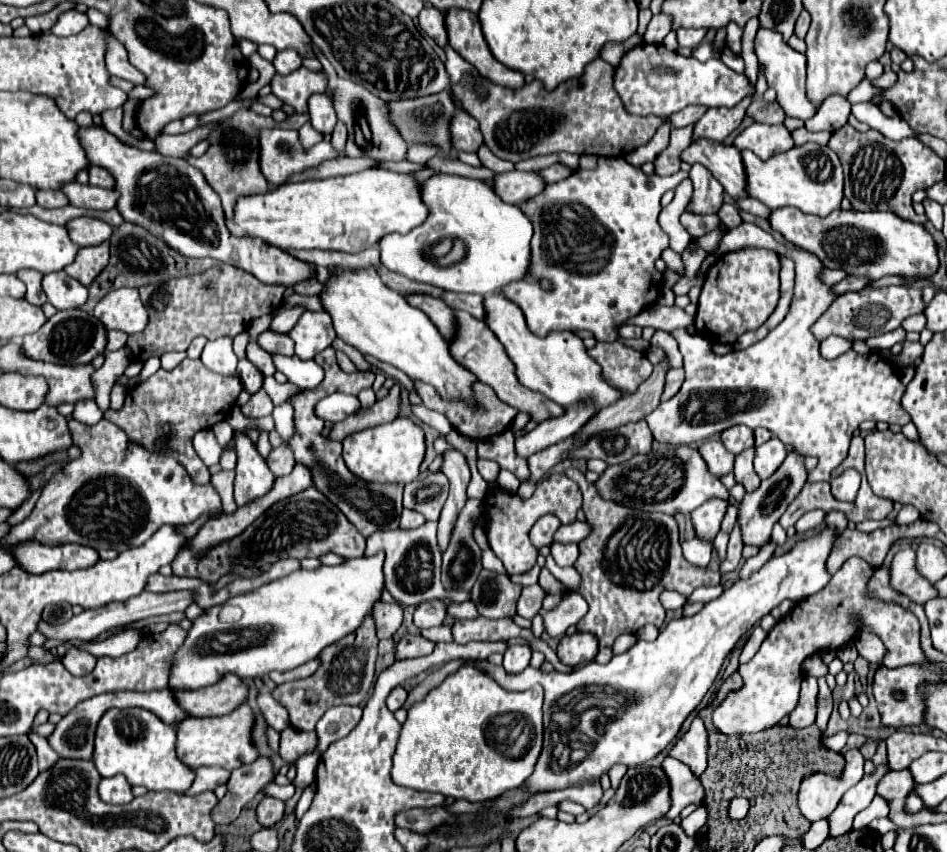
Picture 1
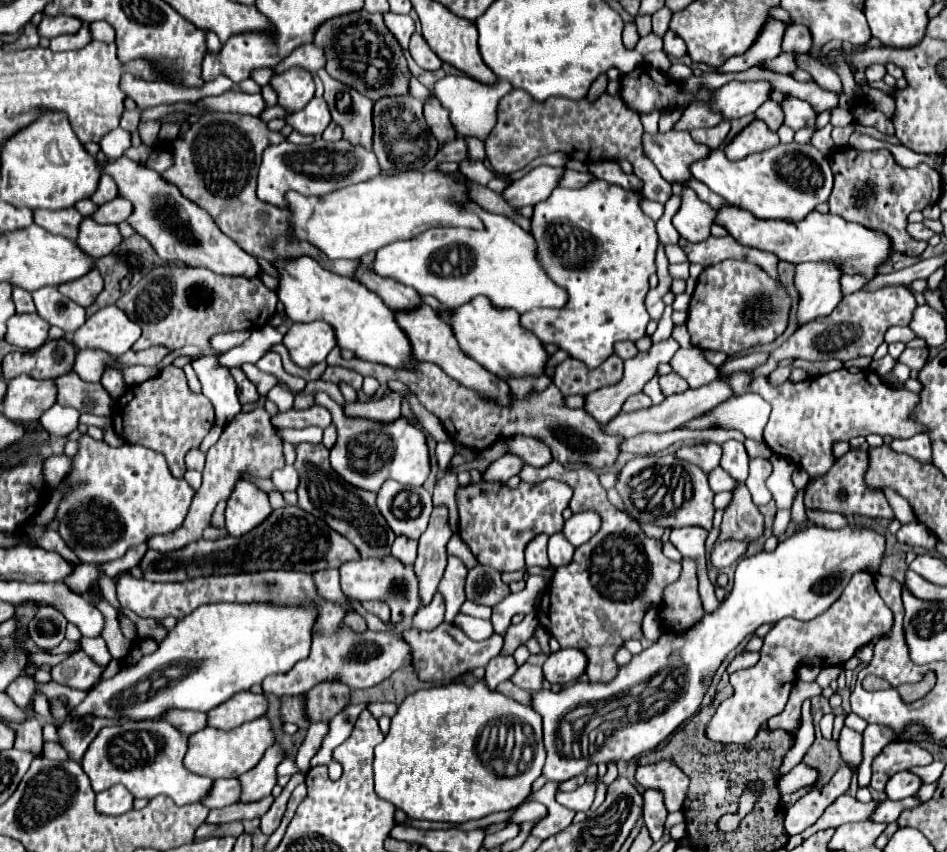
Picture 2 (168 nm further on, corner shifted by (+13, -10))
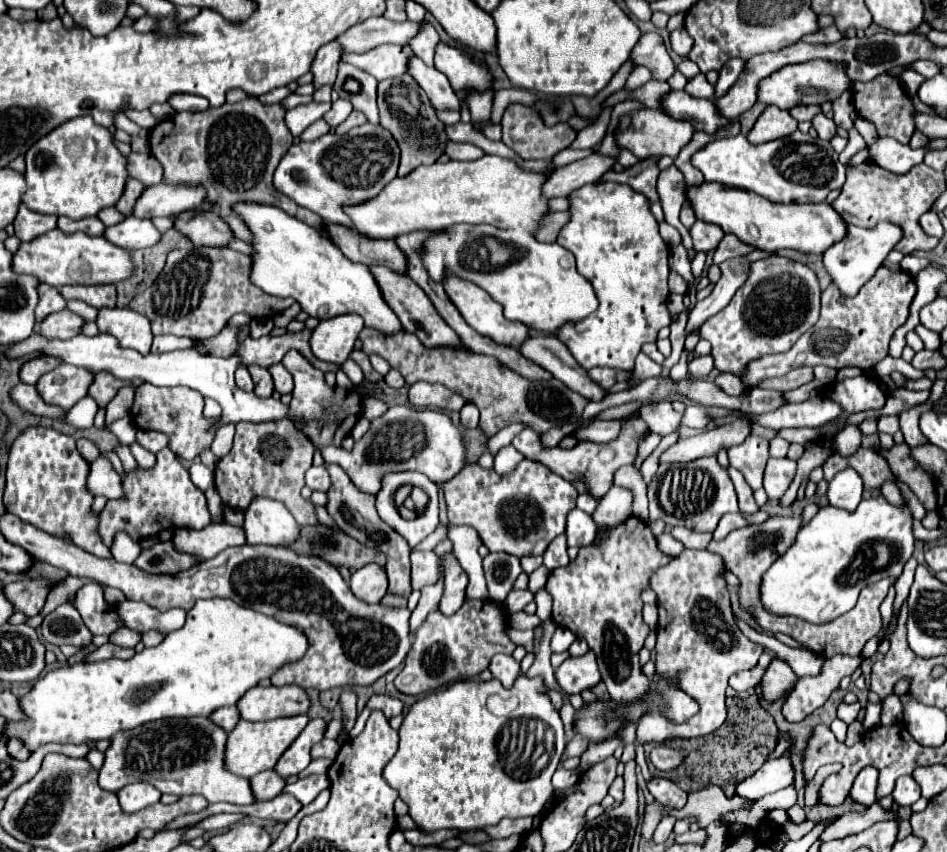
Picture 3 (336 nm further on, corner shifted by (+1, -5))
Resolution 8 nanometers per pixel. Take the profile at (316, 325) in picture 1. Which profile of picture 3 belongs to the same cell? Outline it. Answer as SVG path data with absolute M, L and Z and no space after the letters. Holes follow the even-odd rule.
M338 315L332 319L322 319L312 329L312 353L322 361L342 365L348 359L348 353L354 349L362 327L364 321L360 321L358 315Z

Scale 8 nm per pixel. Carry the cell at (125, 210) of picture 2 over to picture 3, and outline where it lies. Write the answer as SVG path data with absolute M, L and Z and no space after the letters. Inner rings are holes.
M158 183L144 189L144 193L136 199L136 209L132 209L132 215L140 219L170 217L174 213L198 207L204 201L204 195L206 191L202 187Z

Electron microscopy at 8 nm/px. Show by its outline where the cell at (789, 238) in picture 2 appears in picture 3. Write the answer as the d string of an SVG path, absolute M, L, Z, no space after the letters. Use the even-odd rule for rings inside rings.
M720 183L688 187L688 201L692 203L698 219L720 225L724 233L734 233L740 241L770 253L794 249L800 253L822 255L836 241L842 241L844 233L848 233L848 223L844 217L826 201L814 205L776 205L756 193L732 189Z

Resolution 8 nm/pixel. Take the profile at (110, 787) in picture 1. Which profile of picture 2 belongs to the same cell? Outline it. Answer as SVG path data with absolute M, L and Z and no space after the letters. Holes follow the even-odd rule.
M120 784L96 794L96 810L108 816L122 816L134 806L134 796Z

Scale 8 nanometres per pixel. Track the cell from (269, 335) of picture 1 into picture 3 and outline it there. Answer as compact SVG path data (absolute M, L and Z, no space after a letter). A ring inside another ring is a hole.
M288 351L282 359L282 365L290 371L294 377L294 391L290 401L290 419L300 417L304 421L304 433L310 437L316 445L336 445L340 447L340 441L344 435L350 433L354 427L356 415L360 411L360 397L352 391L342 391L338 387L324 385L324 373L320 369L314 369L298 351Z

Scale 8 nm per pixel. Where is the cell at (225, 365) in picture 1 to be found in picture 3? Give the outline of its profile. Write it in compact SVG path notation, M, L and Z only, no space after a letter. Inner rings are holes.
M238 367L236 369L236 385L238 385L238 389L244 389L244 391L252 391L254 389L252 377L250 377L246 367Z

